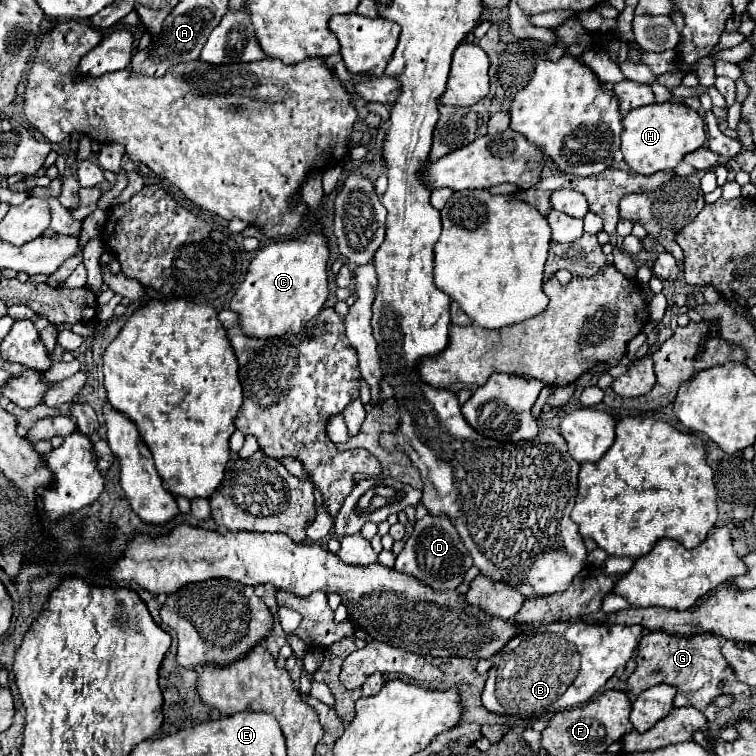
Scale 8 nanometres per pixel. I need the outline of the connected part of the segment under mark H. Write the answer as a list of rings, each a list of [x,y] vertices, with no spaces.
[[[678,102],[634,108],[624,116],[622,124],[624,124],[624,132],[622,132],[624,162],[630,166],[632,172],[638,172],[644,176],[650,176],[660,170],[676,168],[678,162],[688,152],[698,150],[706,142],[704,120],[700,118],[700,114]]]

